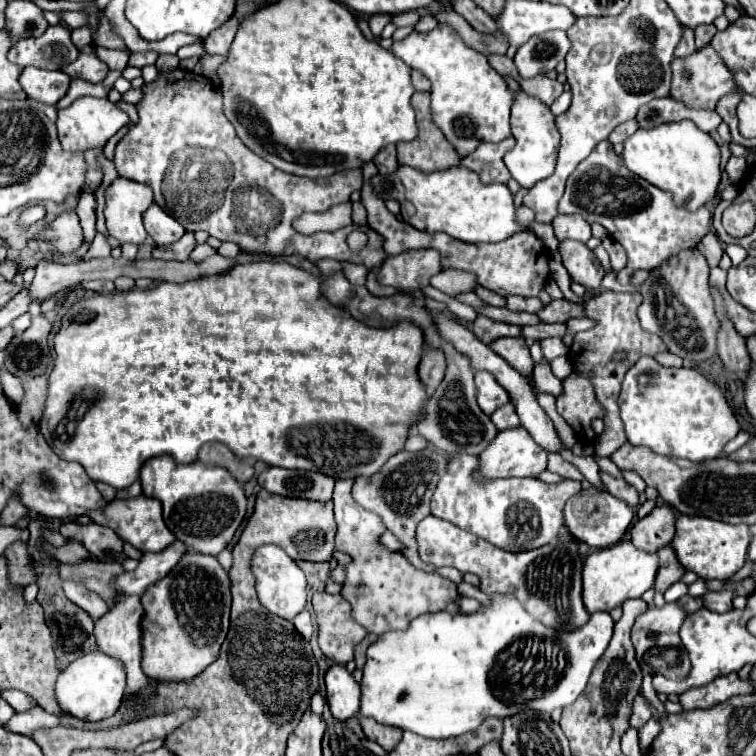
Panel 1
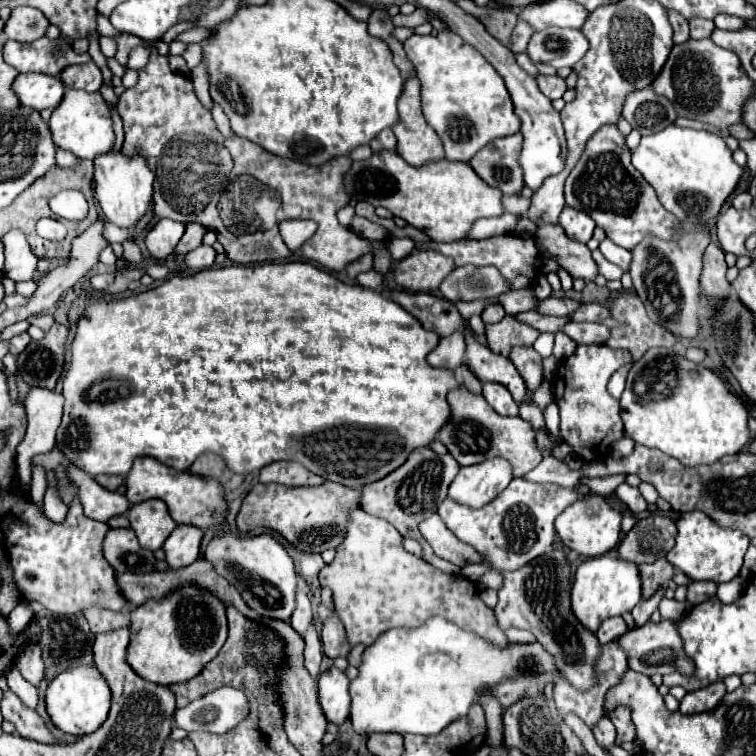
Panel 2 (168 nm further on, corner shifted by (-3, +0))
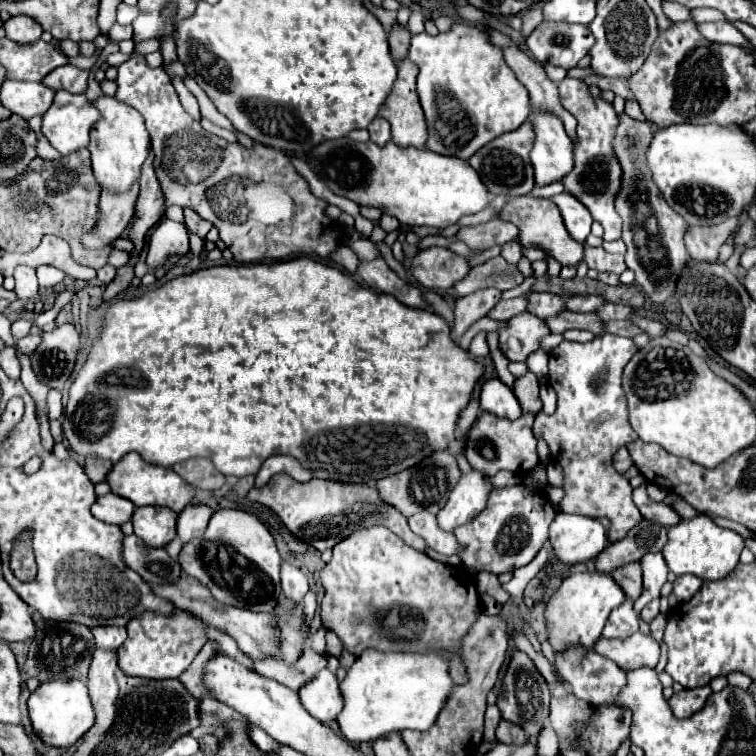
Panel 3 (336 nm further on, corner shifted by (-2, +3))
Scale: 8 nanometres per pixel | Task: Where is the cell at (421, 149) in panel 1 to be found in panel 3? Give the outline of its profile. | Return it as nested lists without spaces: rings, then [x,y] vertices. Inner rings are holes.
[[[409,59],[397,61],[397,69],[397,81],[379,115],[391,123],[391,141],[397,143],[397,147],[423,149],[429,135],[423,109],[415,91],[415,77],[419,69]]]

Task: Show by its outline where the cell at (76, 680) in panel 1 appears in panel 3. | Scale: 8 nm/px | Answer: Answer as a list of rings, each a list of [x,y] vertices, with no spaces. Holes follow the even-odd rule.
[[[53,679],[41,683],[29,697],[29,715],[37,735],[53,747],[71,747],[95,723],[95,709],[89,699],[89,689],[81,679]]]

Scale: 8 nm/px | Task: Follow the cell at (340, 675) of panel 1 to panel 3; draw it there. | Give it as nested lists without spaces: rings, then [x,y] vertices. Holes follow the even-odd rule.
[[[329,669],[319,671],[315,679],[305,683],[299,689],[299,699],[303,707],[323,723],[337,719],[337,715],[343,709],[343,695],[339,689],[339,681],[335,673],[331,673]]]

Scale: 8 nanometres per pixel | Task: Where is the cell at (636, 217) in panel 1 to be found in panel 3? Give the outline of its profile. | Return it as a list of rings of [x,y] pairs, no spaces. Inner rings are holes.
[[[565,77],[559,83],[559,101],[569,113],[573,113],[577,117],[579,127],[591,125],[591,135],[577,135],[577,141],[573,147],[575,167],[571,173],[567,173],[563,177],[565,191],[575,195],[589,209],[593,219],[603,225],[605,241],[617,241],[617,239],[621,239],[621,217],[617,215],[615,199],[617,199],[617,191],[621,191],[621,163],[613,151],[613,135],[615,135],[619,117],[617,117],[613,105],[609,105],[601,97],[597,97],[597,99],[589,97],[587,87],[579,79]]]

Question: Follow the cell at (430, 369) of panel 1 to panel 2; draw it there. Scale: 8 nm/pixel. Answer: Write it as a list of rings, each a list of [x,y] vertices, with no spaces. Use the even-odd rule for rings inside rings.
[[[458,330],[456,334],[450,334],[440,340],[440,344],[430,352],[428,362],[438,368],[456,370],[462,364],[464,352],[466,352],[466,336]]]

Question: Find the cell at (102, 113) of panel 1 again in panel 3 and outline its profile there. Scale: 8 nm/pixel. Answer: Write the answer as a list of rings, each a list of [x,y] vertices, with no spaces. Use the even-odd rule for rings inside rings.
[[[57,91],[53,105],[43,113],[41,133],[61,155],[69,155],[89,145],[89,133],[97,119],[101,119],[99,111],[85,95]]]

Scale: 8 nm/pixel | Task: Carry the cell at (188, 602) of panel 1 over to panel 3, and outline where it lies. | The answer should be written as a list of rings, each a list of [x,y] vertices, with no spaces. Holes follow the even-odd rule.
[[[177,609],[169,617],[155,611],[145,611],[127,623],[127,639],[117,649],[119,667],[133,677],[175,679],[193,663],[201,647],[209,641],[205,629],[207,623],[189,611]]]

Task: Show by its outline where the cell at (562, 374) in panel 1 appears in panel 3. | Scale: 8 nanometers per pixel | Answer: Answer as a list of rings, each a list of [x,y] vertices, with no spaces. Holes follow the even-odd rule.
[[[535,351],[527,361],[527,367],[539,377],[545,379],[547,377],[547,363],[549,363],[549,355],[545,351]]]

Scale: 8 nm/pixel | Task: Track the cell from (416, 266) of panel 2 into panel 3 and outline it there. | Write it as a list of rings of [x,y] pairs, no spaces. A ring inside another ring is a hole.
[[[429,247],[413,257],[409,271],[425,289],[447,291],[455,281],[467,275],[469,265],[465,257],[459,257],[445,247]]]

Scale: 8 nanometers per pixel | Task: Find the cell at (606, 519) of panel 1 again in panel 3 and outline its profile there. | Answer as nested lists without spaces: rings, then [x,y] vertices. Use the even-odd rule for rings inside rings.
[[[559,511],[549,527],[549,541],[561,563],[585,563],[607,547],[607,529],[595,517]]]

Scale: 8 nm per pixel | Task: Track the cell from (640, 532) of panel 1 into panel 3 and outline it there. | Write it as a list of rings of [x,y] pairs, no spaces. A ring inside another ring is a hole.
[[[643,519],[639,527],[633,527],[625,539],[607,545],[595,561],[597,571],[611,573],[617,567],[639,561],[647,553],[659,553],[667,543],[667,527],[661,523],[649,523]]]

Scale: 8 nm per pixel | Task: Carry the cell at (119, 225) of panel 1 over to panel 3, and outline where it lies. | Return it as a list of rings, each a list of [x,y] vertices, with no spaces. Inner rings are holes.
[[[103,95],[95,99],[93,105],[101,113],[101,121],[97,121],[91,129],[91,143],[87,147],[91,151],[95,179],[101,187],[113,193],[125,193],[141,179],[141,165],[149,157],[149,133],[141,115],[115,97]]]

